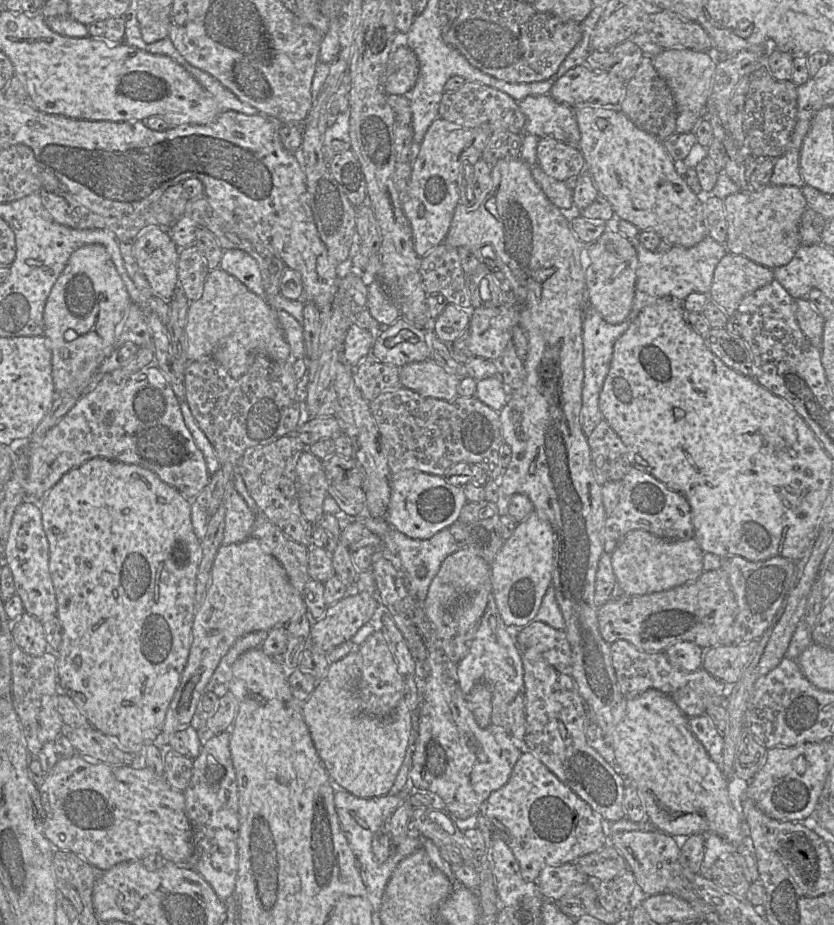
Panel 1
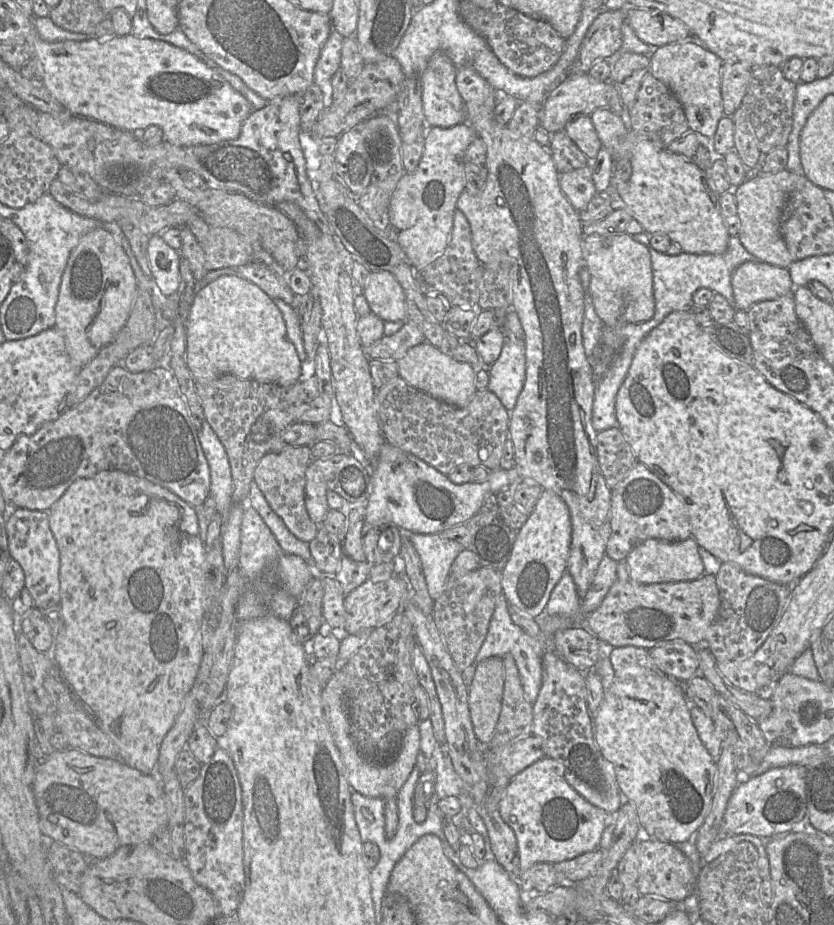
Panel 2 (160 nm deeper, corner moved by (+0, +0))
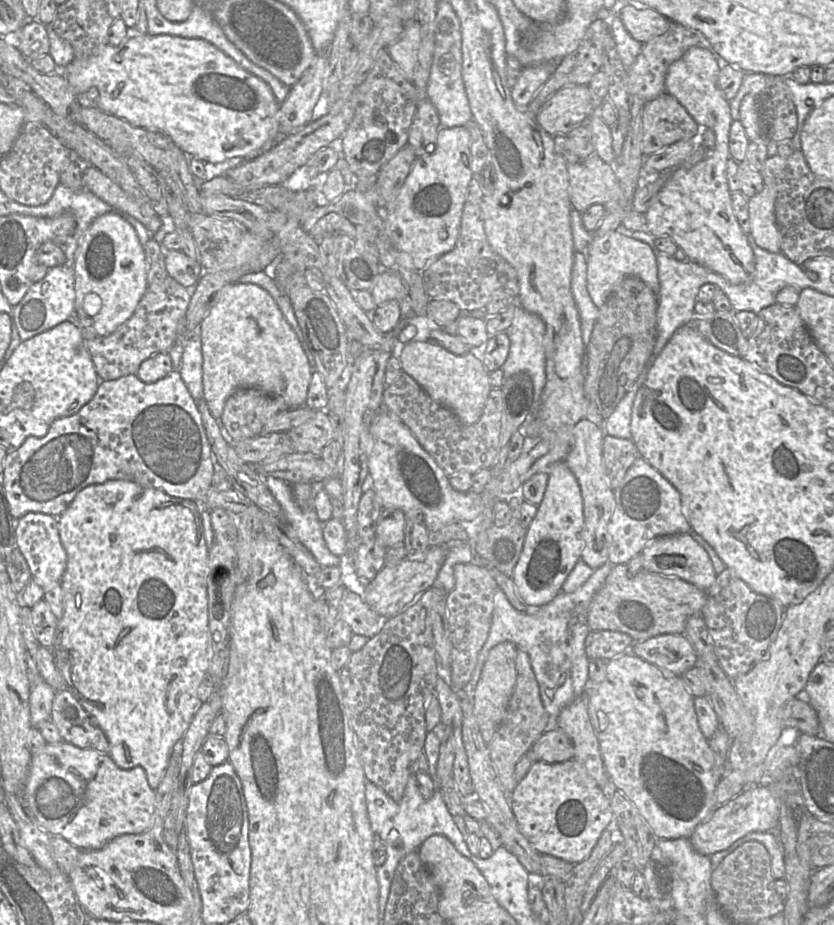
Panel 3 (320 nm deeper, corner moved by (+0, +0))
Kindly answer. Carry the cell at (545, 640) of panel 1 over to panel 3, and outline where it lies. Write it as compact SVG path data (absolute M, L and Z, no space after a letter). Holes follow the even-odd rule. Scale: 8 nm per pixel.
M590 631L585 639L585 653L588 659L611 660L623 654L633 644L633 639L623 632Z

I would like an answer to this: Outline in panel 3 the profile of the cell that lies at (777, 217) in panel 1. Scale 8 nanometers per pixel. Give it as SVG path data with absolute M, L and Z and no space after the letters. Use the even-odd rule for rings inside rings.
M768 185L748 199L750 233L755 243L772 253L780 253L780 234L775 213L776 194Z

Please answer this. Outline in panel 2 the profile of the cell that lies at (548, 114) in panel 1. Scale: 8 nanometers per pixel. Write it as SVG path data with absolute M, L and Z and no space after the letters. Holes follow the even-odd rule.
M590 116L575 118L565 126L564 131L589 160L596 159L602 144Z

